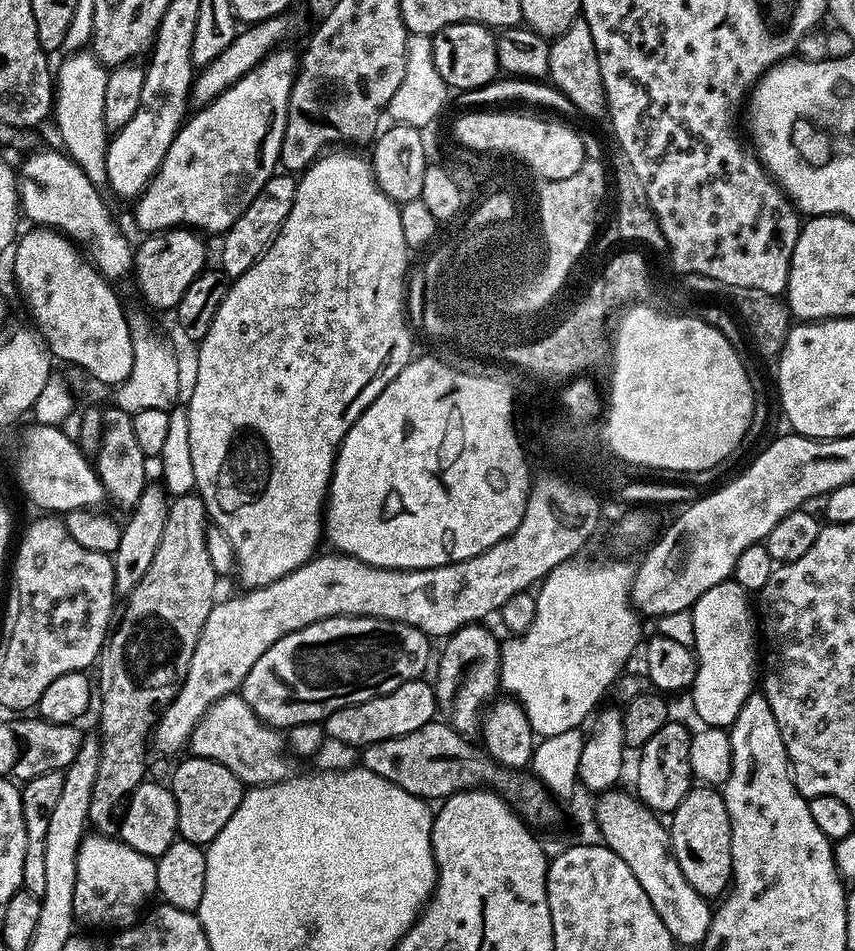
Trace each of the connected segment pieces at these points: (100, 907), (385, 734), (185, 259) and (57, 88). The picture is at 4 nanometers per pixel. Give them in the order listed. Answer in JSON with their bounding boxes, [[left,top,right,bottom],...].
[[70,834,156,929],[322,678,438,750],[134,226,208,309],[54,50,110,178]]

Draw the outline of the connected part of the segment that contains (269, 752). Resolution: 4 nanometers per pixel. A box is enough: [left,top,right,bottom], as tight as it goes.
[190,694,294,786]

